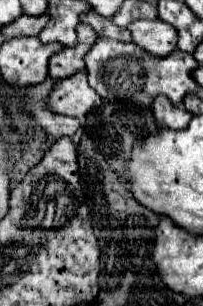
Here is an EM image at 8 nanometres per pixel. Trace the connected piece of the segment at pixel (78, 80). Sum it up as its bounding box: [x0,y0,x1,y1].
[46,71,100,117]

